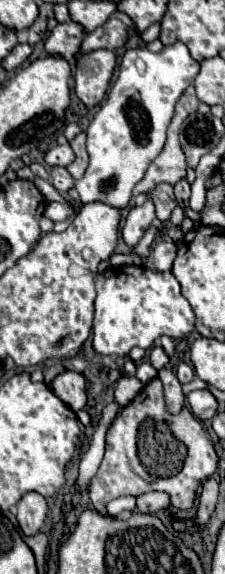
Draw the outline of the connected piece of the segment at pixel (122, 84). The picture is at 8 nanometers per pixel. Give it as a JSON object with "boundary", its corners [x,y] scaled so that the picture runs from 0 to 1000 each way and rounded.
{"boundary":[[[818,75],[729,82],[711,92],[667,92],[649,82],[551,92],[516,141],[382,225],[400,284],[373,308],[338,315],[364,354],[453,350],[524,364],[569,357],[596,322],[640,308],[658,287],[729,256],[738,225],[791,169],[862,141],[880,124],[889,113],[844,99]]]}

